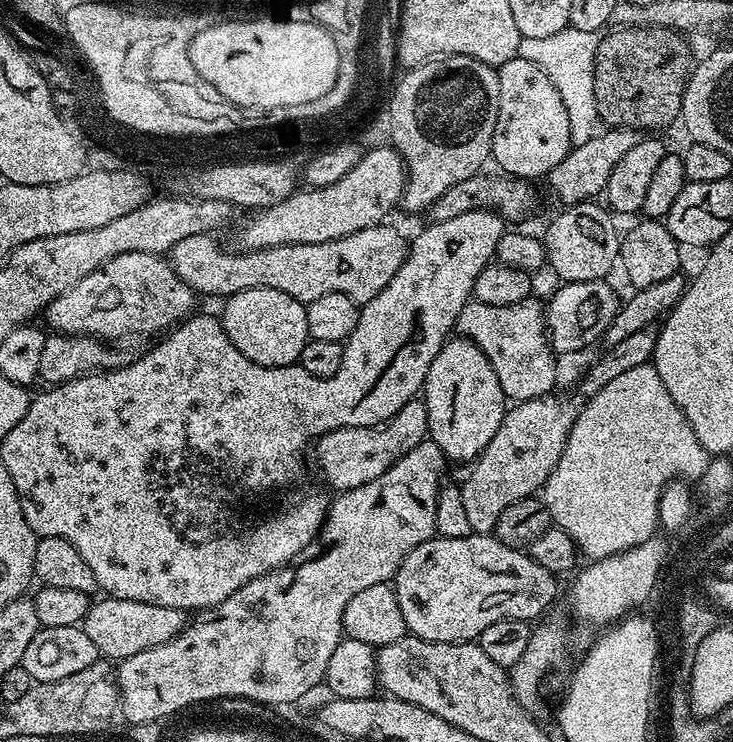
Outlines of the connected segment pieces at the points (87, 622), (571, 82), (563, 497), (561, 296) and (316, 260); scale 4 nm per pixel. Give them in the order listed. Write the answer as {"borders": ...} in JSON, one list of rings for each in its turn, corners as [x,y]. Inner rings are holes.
{"borders":[[[[122,598],[100,599],[104,600],[98,601],[97,604],[96,601],[89,603],[88,613],[86,614],[82,627],[86,638],[90,638],[90,642],[94,642],[97,653],[112,662],[125,660],[134,654],[142,654],[142,650],[150,650],[162,642],[170,642],[170,638],[174,638],[186,627],[185,613],[178,608],[154,606],[150,602],[130,602]]],[[[571,26],[543,38],[521,37],[517,55],[538,66],[558,89],[566,114],[569,115],[570,136],[574,146],[588,142],[596,135],[600,119],[594,98],[594,58],[601,45],[603,31],[578,30]]],[[[650,362],[634,366],[634,370],[626,370],[626,374],[618,374],[618,378],[583,402],[568,435],[566,450],[562,450],[558,466],[544,483],[542,499],[550,510],[553,525],[570,534],[581,557],[588,556],[584,558],[594,561],[653,539],[660,523],[660,495],[677,478],[692,482],[695,476],[696,479],[703,477],[710,456],[698,442],[674,398],[670,398],[670,390],[662,386],[662,378],[658,378],[658,370]]],[[[604,279],[590,282],[564,282],[559,286],[561,288],[549,298],[548,304],[546,300],[544,326],[548,329],[548,342],[552,345],[553,353],[563,357],[562,355],[568,356],[571,352],[580,352],[594,342],[596,344],[607,327],[614,322],[622,300]]],[[[388,222],[328,242],[282,244],[273,248],[254,248],[239,250],[240,252],[223,248],[216,239],[212,234],[194,234],[190,238],[182,238],[182,242],[172,247],[172,268],[193,292],[201,297],[227,298],[242,290],[269,288],[282,290],[282,294],[290,294],[305,306],[314,302],[314,298],[322,298],[322,294],[335,292],[346,294],[362,306],[374,298],[374,294],[378,294],[378,290],[382,290],[390,278],[394,278],[398,266],[402,266],[408,256],[409,245],[407,239],[400,237],[399,230],[391,228]]]]}

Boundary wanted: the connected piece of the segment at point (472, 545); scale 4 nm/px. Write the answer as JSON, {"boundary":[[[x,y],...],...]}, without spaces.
{"boundary":[[[473,534],[466,538],[448,539],[435,536],[415,547],[403,560],[399,570],[396,571],[392,585],[396,591],[398,604],[402,609],[403,620],[407,624],[408,632],[413,636],[422,638],[424,641],[442,641],[449,644],[475,641],[482,634],[482,630],[486,630],[486,626],[491,626],[493,622],[502,622],[502,618],[535,621],[535,616],[542,615],[551,606],[552,599],[556,596],[556,580],[557,577],[553,573],[547,572],[542,566],[538,566],[538,562],[534,562],[534,558],[529,556],[527,551],[506,546],[492,534]]]}

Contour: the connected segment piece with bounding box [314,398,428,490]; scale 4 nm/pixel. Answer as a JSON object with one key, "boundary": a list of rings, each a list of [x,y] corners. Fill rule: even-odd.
{"boundary":[[[417,398],[406,402],[394,418],[390,418],[386,424],[375,428],[366,426],[350,426],[349,428],[339,428],[330,430],[326,435],[321,436],[315,441],[314,452],[316,448],[316,464],[320,467],[320,472],[324,475],[324,480],[335,490],[353,488],[359,484],[370,482],[378,478],[398,458],[402,458],[418,442],[422,442],[428,436],[428,415],[423,399]]]}

